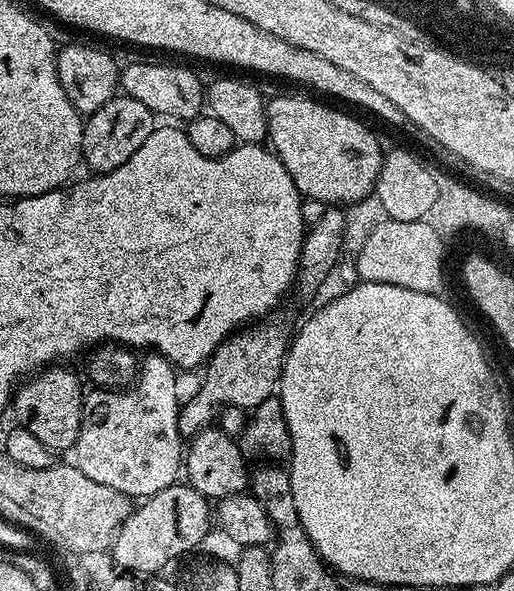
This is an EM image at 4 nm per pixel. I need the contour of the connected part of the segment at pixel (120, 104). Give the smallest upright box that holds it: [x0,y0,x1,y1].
[81,94,155,174]

